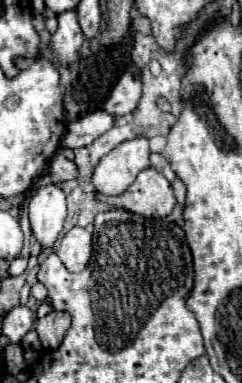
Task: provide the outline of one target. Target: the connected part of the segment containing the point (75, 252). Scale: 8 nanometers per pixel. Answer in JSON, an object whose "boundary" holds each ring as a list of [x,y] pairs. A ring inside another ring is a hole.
{"boundary":[[[72,227],[60,243],[58,257],[70,273],[82,271],[92,257],[92,233],[84,227]]]}

